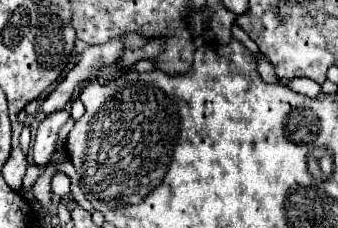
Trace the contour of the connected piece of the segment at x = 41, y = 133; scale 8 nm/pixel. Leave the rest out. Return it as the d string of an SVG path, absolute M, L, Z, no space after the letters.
M54 111L50 113L36 129L36 139L32 145L32 159L36 165L46 165L54 153L58 129L68 121L68 111Z

